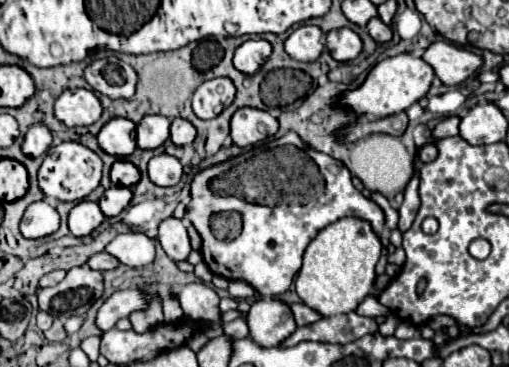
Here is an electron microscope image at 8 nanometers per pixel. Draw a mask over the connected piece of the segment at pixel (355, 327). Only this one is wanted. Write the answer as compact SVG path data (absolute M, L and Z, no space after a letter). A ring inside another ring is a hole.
M357 313L349 315L337 315L337 317L323 317L311 325L299 327L295 333L291 333L281 347L291 347L301 341L323 341L323 343L351 343L363 335L377 333L379 325L371 317L361 317Z

